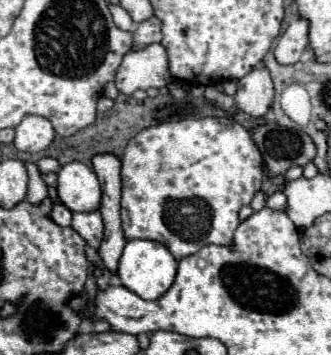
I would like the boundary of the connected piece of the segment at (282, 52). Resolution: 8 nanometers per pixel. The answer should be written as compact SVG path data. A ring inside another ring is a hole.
M296 18L290 22L286 32L280 36L276 44L276 60L280 64L296 64L308 46L308 22L306 18Z

